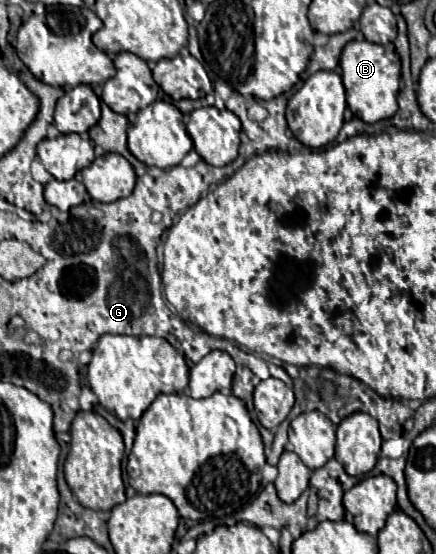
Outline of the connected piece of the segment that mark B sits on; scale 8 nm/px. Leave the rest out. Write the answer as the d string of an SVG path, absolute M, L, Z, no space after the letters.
M368 40L348 42L340 56L340 68L346 88L346 102L356 118L374 124L396 114L398 110L396 96L400 90L400 62L390 60L382 44L372 44Z

